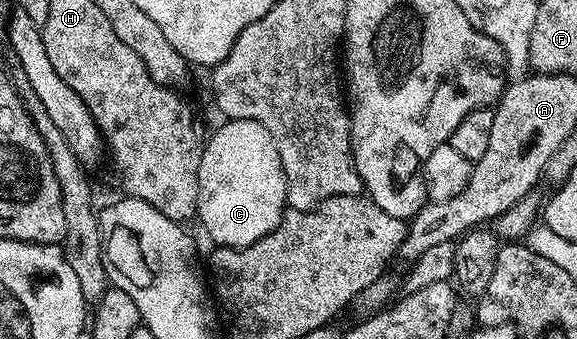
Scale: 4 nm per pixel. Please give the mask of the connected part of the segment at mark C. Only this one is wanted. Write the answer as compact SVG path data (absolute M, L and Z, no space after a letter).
M226 120L202 145L196 220L224 248L248 248L264 238L286 211L286 175L272 134L255 120Z

